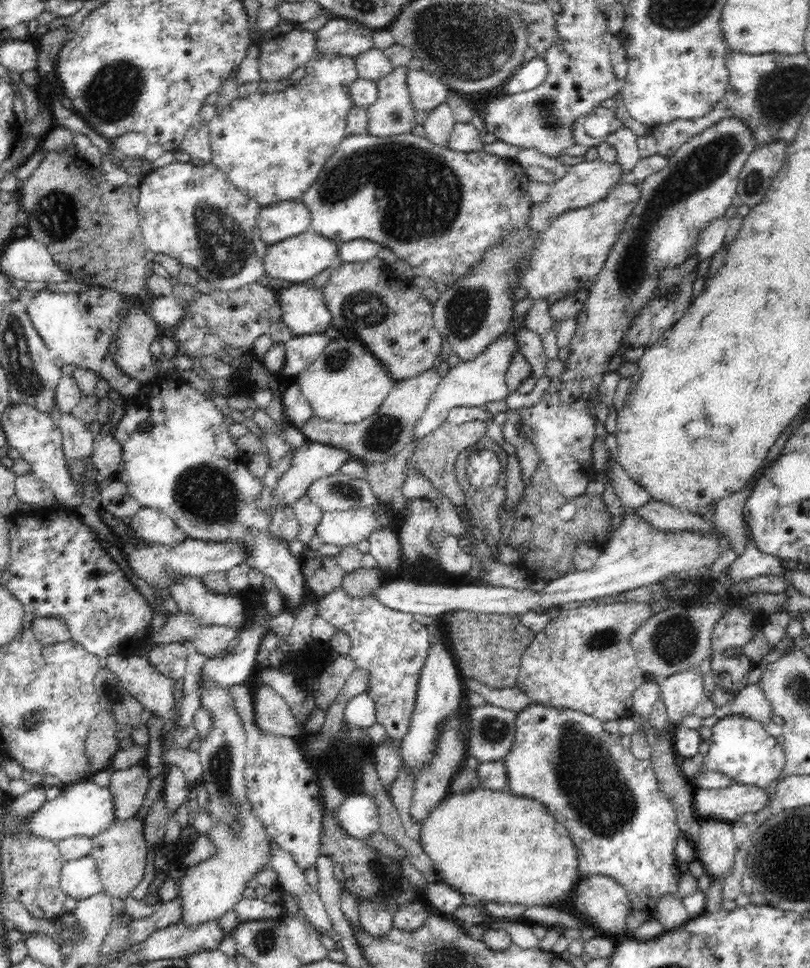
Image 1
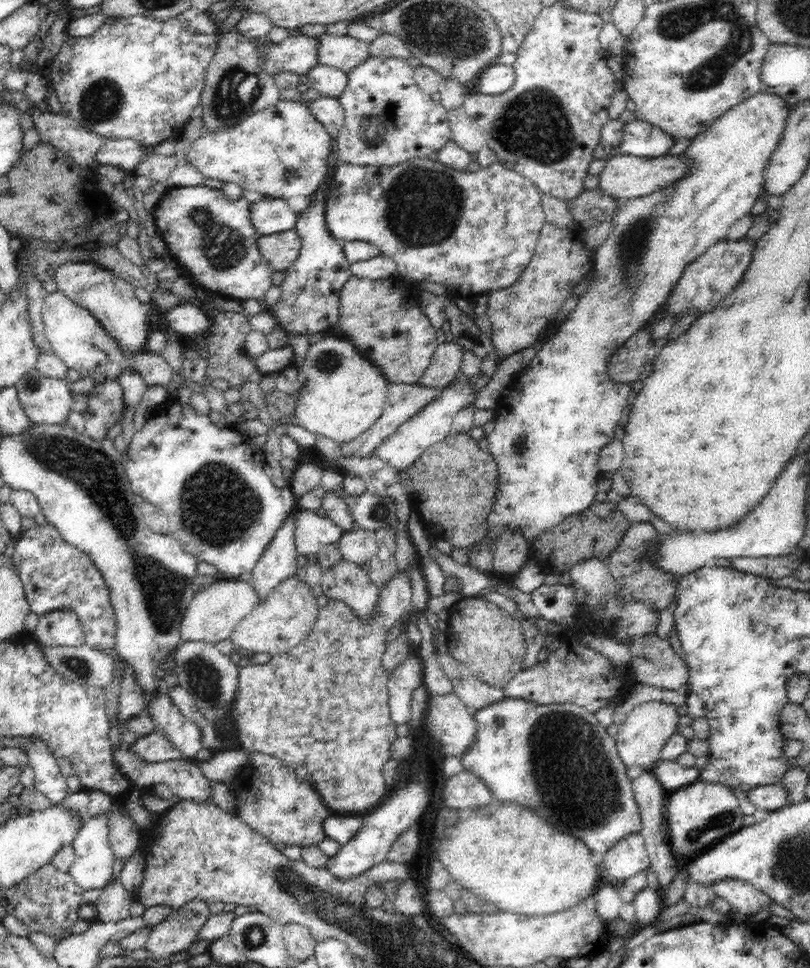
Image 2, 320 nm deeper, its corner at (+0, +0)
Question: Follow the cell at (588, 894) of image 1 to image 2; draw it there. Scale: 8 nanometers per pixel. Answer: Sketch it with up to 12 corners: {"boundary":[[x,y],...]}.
{"boundary":[[641,834],[622,838],[598,861],[622,884],[651,866]]}

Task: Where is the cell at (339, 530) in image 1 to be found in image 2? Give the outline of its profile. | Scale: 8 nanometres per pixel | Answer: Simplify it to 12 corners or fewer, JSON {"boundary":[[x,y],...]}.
{"boundary":[[295,514],[295,548],[312,560],[345,533],[330,518]]}

